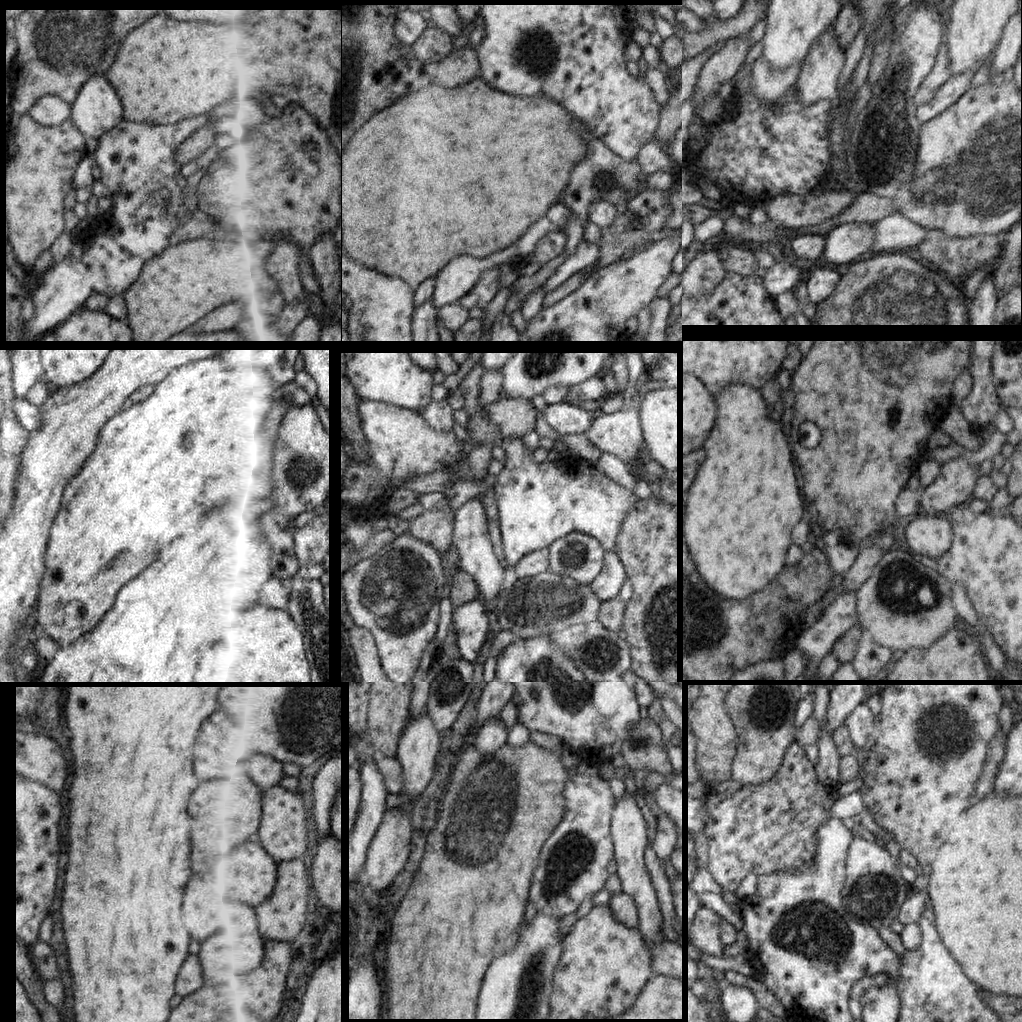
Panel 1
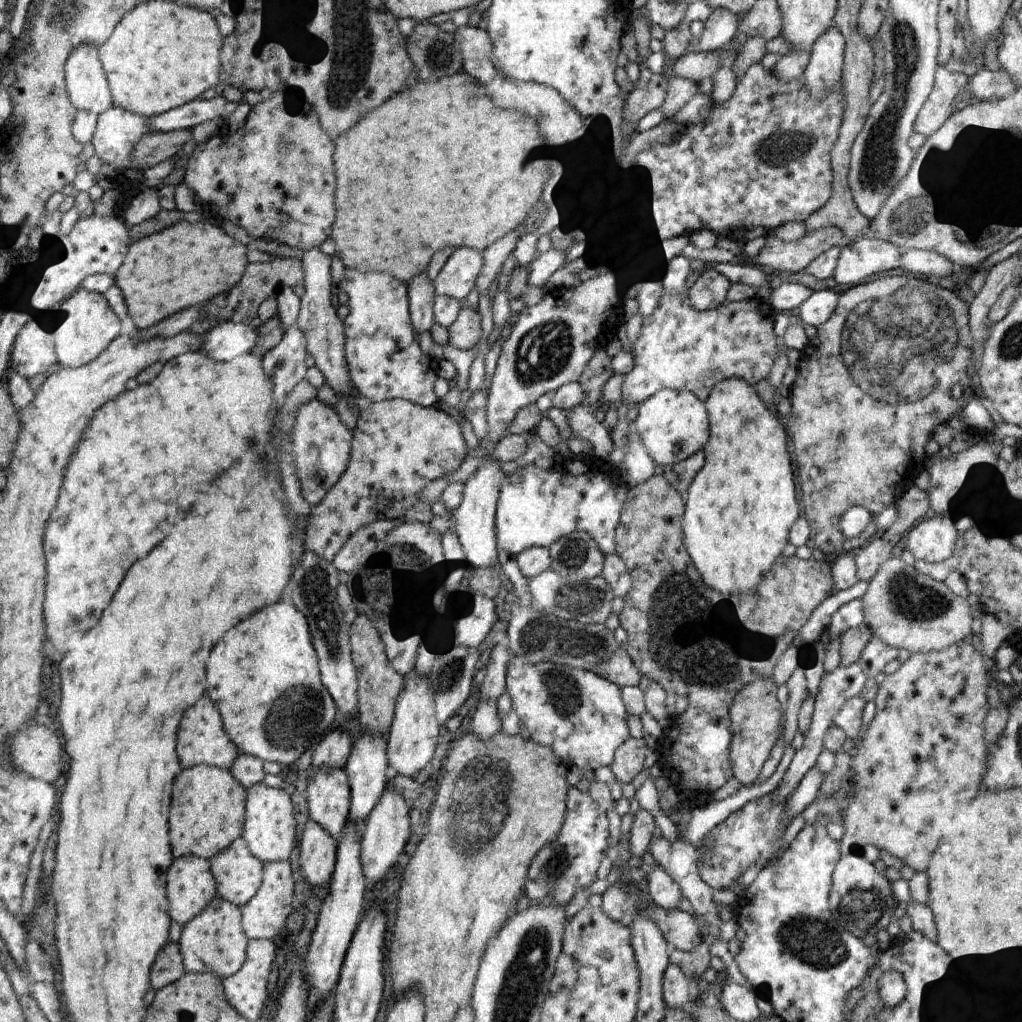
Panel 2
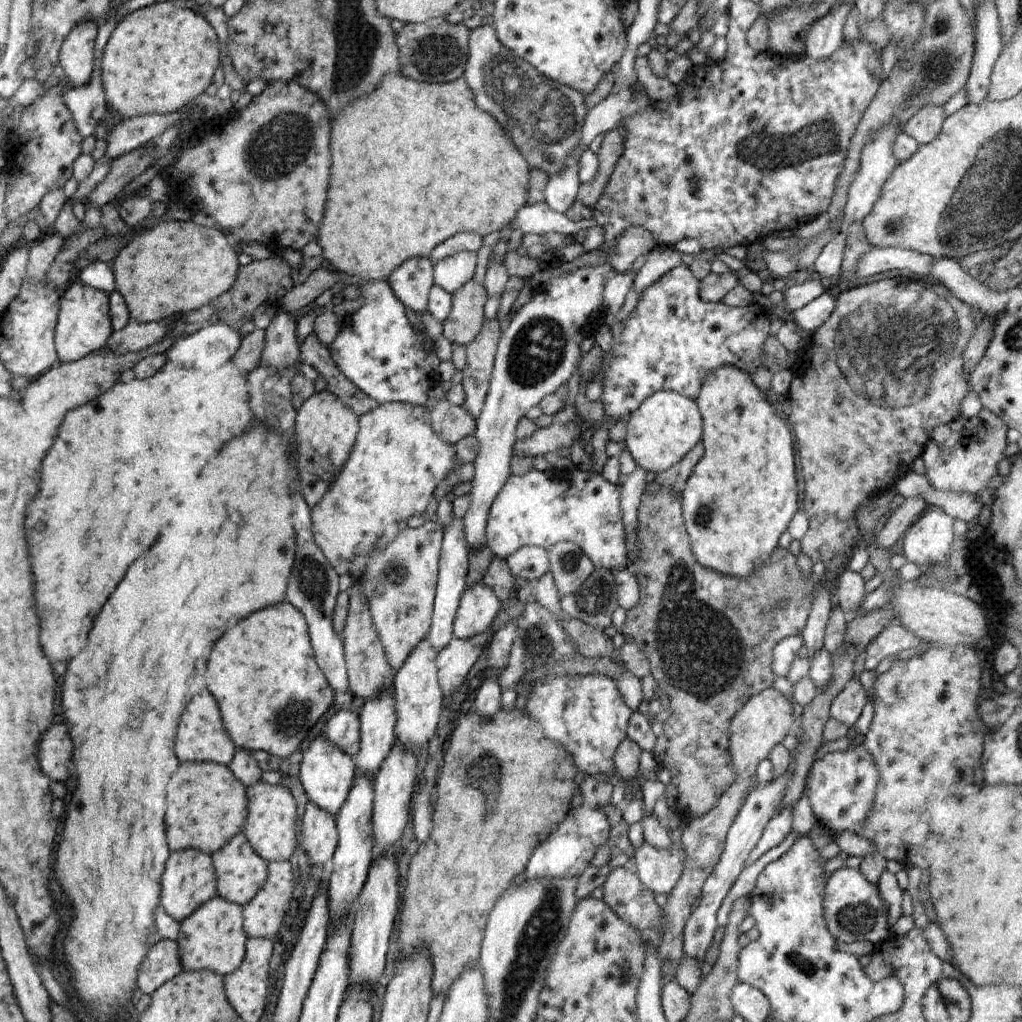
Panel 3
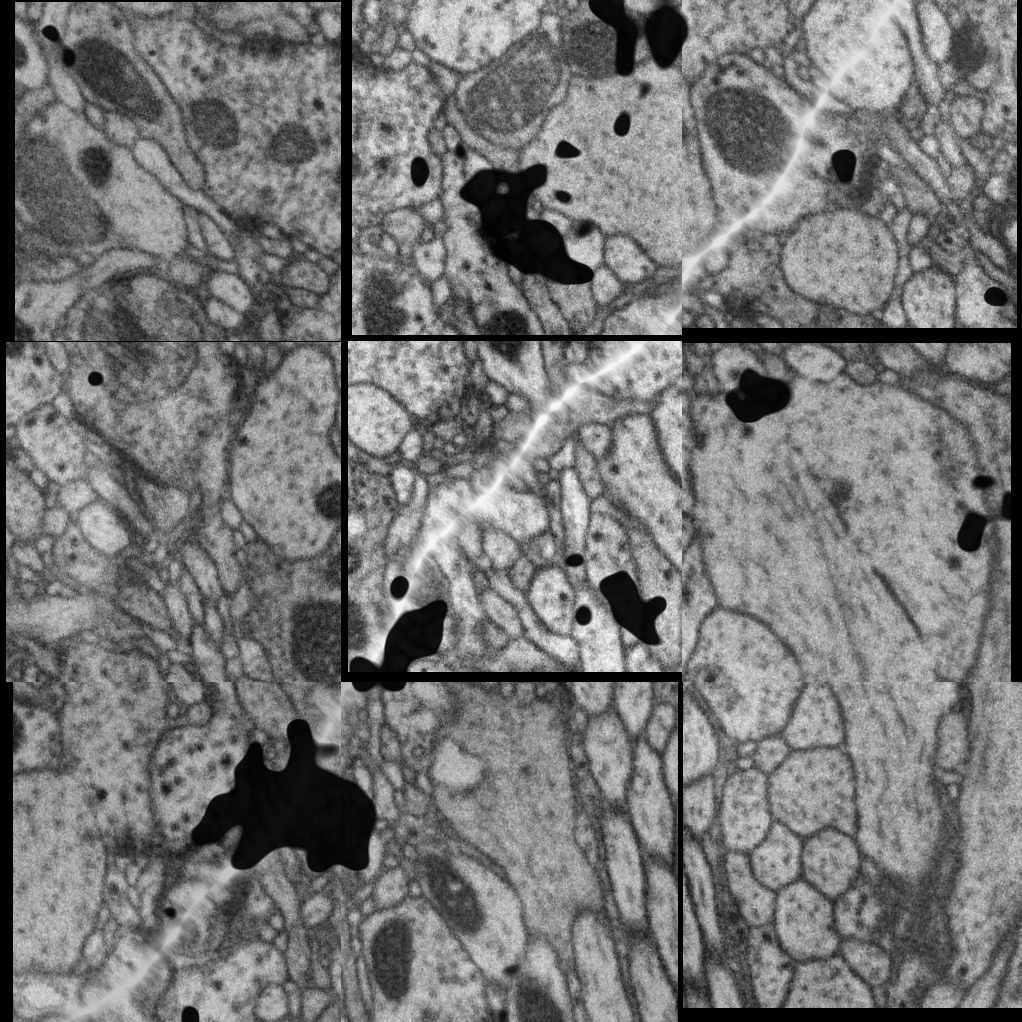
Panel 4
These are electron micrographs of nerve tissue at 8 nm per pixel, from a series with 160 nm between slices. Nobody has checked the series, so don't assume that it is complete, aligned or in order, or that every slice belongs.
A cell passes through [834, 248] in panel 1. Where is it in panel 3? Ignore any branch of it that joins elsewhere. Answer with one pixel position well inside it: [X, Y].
[877, 260]

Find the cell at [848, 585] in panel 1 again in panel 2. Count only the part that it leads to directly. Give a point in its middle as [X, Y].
[868, 563]

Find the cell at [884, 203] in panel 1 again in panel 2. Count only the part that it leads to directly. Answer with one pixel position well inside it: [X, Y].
[783, 256]

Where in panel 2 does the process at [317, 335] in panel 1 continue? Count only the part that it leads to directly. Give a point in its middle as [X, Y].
[286, 363]

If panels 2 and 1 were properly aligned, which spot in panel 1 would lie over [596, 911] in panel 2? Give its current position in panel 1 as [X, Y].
[604, 902]

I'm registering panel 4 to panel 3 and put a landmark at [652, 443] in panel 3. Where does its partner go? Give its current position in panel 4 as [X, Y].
[380, 428]

